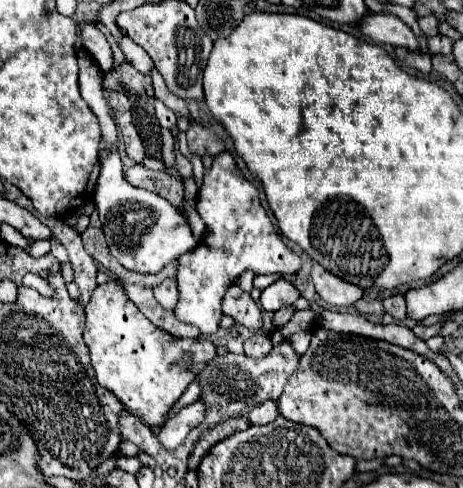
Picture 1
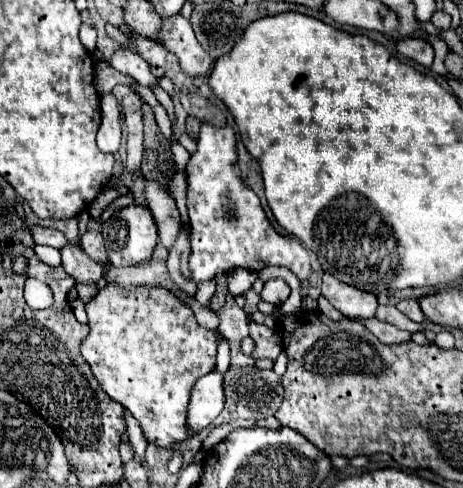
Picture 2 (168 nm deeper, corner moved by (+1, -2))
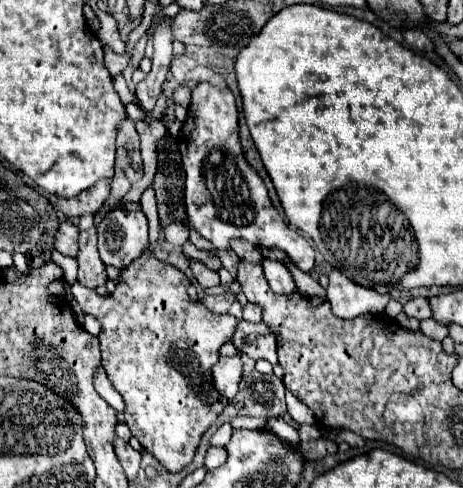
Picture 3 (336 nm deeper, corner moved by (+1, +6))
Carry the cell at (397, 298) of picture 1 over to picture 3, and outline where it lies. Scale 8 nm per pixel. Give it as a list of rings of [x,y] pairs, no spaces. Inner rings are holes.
[[[414,298],[414,300],[408,300],[404,304],[404,312],[408,316],[414,316],[418,320],[424,320],[424,318],[430,318],[432,316],[432,310],[430,310],[430,304],[426,298]]]

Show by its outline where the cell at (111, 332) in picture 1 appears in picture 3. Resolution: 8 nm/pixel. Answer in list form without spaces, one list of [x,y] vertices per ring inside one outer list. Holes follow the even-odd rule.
[[[146,250],[130,266],[120,270],[116,290],[108,296],[98,296],[94,290],[84,288],[80,282],[70,288],[70,294],[78,302],[78,306],[84,312],[96,316],[102,324],[102,330],[98,334],[102,366],[114,390],[118,390],[126,402],[124,416],[132,436],[138,438],[144,450],[154,454],[170,472],[180,472],[192,462],[200,436],[228,404],[214,390],[210,368],[218,362],[222,344],[232,342],[238,326],[238,320],[234,316],[212,314],[202,302],[192,300],[188,296],[188,288],[190,280],[174,266],[158,262],[150,250]]]

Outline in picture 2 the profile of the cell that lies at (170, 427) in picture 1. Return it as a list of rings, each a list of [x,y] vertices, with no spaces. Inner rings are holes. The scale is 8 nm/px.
[[[214,370],[206,376],[202,376],[194,388],[190,398],[190,410],[188,410],[188,426],[190,432],[196,434],[212,424],[212,420],[222,412],[224,408],[224,374]]]

